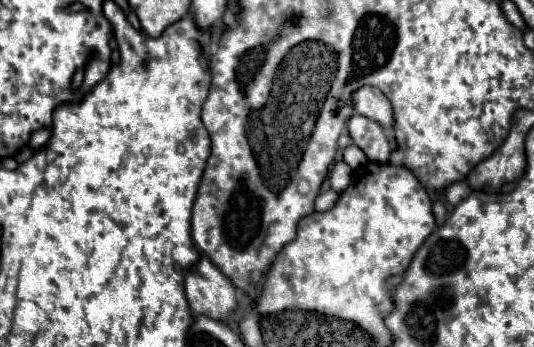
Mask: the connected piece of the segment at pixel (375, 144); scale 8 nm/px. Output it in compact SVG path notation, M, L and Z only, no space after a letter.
M351 115L349 117L349 135L355 141L357 147L361 147L369 161L375 163L387 163L389 161L389 141L383 133L383 127L375 123L373 119L367 119L363 115Z

